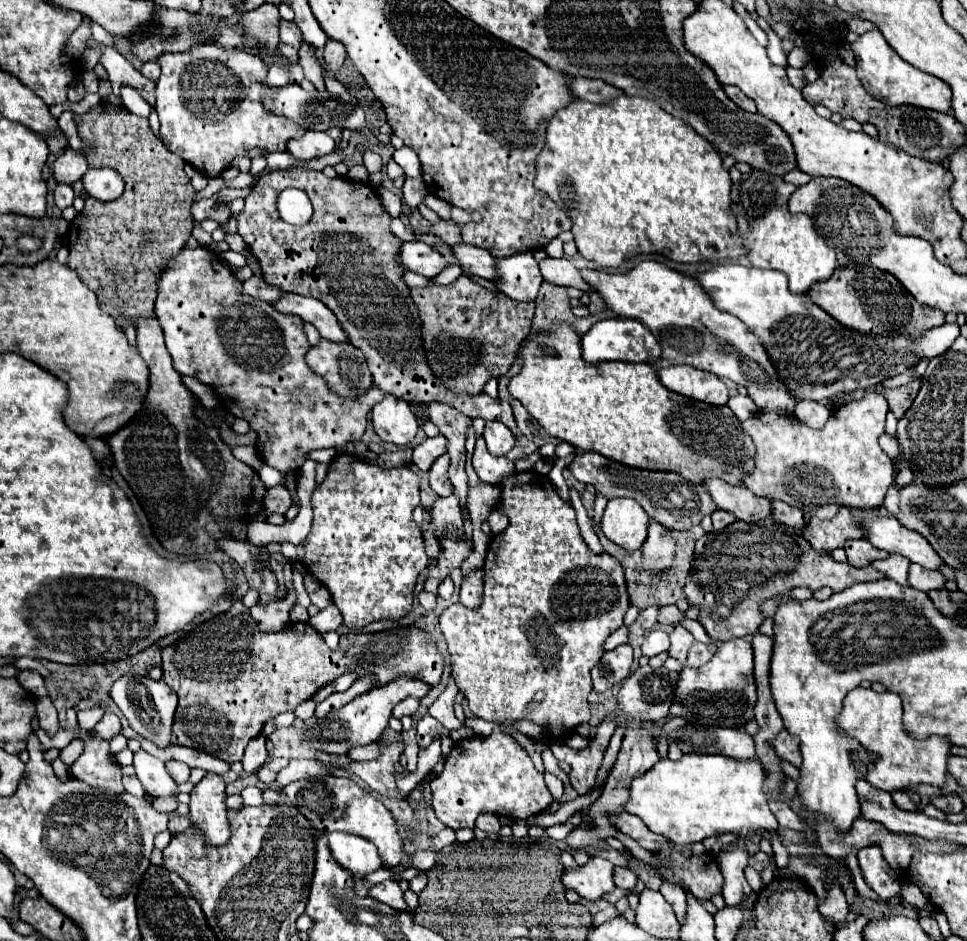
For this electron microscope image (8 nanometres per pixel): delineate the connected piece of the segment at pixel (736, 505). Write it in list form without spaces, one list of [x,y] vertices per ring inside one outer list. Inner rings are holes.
[[[705,479],[703,487],[711,493],[719,509],[731,511],[741,521],[759,521],[771,515],[771,503],[751,493],[745,485],[729,485],[723,479]]]

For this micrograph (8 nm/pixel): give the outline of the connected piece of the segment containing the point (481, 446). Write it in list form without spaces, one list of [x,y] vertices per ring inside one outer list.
[[[477,437],[475,453],[473,453],[473,469],[483,483],[497,485],[505,475],[515,473],[515,465],[507,457],[495,457],[487,451],[483,437]]]

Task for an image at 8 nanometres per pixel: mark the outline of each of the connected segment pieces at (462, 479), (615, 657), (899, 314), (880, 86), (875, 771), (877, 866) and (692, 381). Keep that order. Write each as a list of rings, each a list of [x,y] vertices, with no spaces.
[[[431,401],[427,403],[429,419],[439,427],[439,431],[447,437],[447,453],[451,457],[449,479],[455,487],[455,495],[461,505],[467,505],[467,473],[465,473],[465,437],[473,419],[459,413],[453,405]]]
[[[619,645],[613,651],[605,651],[599,663],[591,669],[593,691],[605,693],[613,685],[621,683],[631,673],[633,649],[631,645]]]
[[[839,267],[831,275],[831,281],[815,285],[815,289],[811,289],[811,293],[807,295],[835,321],[863,335],[885,335],[885,337],[907,335],[913,341],[921,341],[921,337],[929,329],[945,323],[943,311],[917,303],[915,297],[911,297],[911,293],[891,273],[873,267],[861,267],[861,269]]]
[[[877,29],[867,31],[865,35],[861,35],[851,45],[851,49],[855,53],[857,77],[861,79],[867,93],[871,93],[873,97],[877,97],[881,101],[887,101],[887,105],[915,105],[915,107],[943,111],[943,113],[949,111],[949,107],[951,107],[951,87],[945,81],[941,81],[933,75],[927,75],[927,73],[915,69],[913,65],[909,65],[907,61],[903,61],[889,47],[885,37]]]
[[[855,687],[847,693],[843,701],[843,711],[839,715],[839,727],[851,737],[855,737],[867,751],[875,757],[869,765],[867,781],[883,791],[905,789],[913,783],[929,783],[941,787],[945,783],[945,763],[951,751],[951,743],[947,737],[931,735],[927,739],[915,739],[907,733],[901,723],[901,697],[893,691],[877,693],[871,687]]]
[[[879,845],[863,847],[859,849],[859,867],[863,873],[865,883],[885,901],[899,895],[899,879],[895,877],[895,871],[885,863],[885,857],[881,853]]]
[[[671,365],[659,369],[657,375],[667,389],[679,395],[687,395],[691,399],[711,405],[727,405],[729,389],[717,375],[709,371],[699,371],[687,365]]]

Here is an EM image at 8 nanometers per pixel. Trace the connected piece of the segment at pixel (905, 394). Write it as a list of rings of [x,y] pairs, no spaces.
[[[915,379],[915,381],[911,381],[911,383],[903,385],[903,387],[895,387],[895,389],[887,389],[887,387],[883,387],[883,385],[879,383],[879,385],[873,385],[871,391],[881,393],[881,395],[889,401],[891,413],[899,419],[899,417],[903,417],[903,413],[909,409],[911,401],[915,399],[915,393],[919,391],[919,385],[921,385],[919,379]]]

